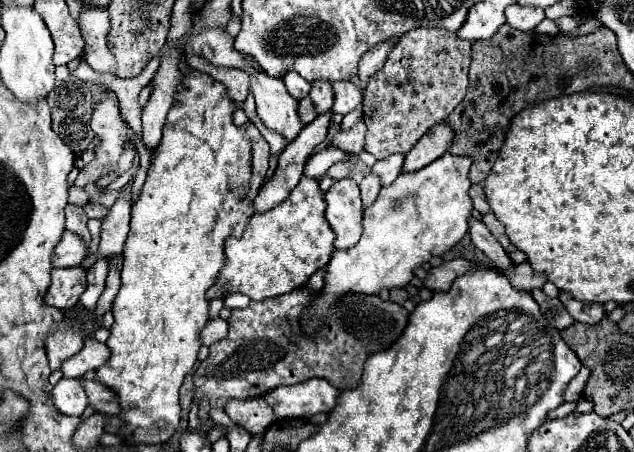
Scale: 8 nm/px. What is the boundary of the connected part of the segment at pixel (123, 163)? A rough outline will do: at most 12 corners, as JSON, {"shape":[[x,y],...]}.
{"shape":[[110,91],[92,113],[94,161],[76,185],[126,173],[136,155]]}

